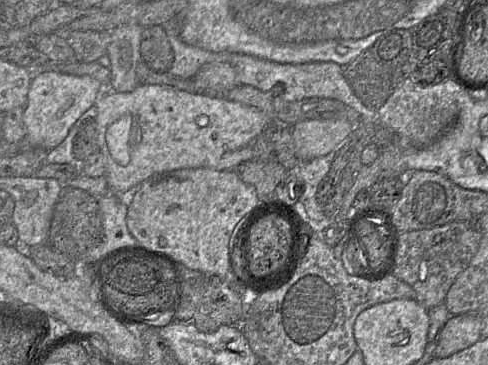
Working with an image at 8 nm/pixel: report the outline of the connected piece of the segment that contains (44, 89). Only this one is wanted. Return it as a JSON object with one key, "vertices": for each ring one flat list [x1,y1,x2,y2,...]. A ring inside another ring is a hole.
{"vertices":[[58,71,35,72,24,106,27,141,34,149,51,150,58,146,74,123,95,104,101,85,101,82,89,76]]}

